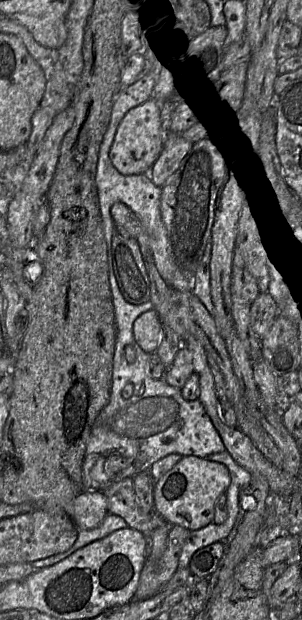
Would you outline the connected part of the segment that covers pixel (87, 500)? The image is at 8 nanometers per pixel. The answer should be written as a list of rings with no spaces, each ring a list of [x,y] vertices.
[[[84,490],[64,511],[79,530],[90,530],[98,527],[108,514],[107,498],[100,490]]]

